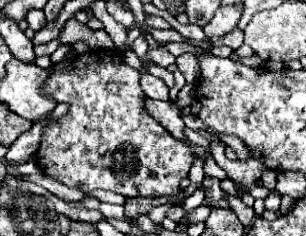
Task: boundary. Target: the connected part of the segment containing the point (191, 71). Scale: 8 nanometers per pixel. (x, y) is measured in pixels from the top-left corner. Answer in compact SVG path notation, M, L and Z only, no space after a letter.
M182 54L176 58L178 70L184 74L188 84L196 84L200 80L200 64L194 54Z

